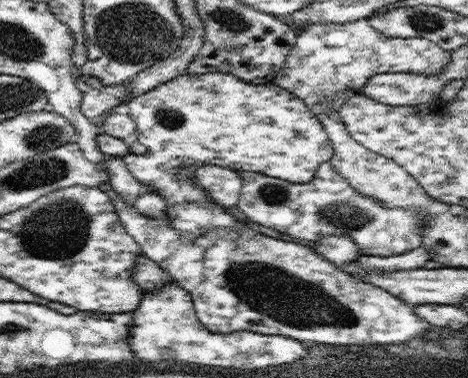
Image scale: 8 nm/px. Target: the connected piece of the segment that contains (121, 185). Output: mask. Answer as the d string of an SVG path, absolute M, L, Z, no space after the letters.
M106 156L104 162L111 188L118 196L122 197L126 204L133 206L138 195L143 192L143 185L139 184L139 181L129 172L124 159Z

